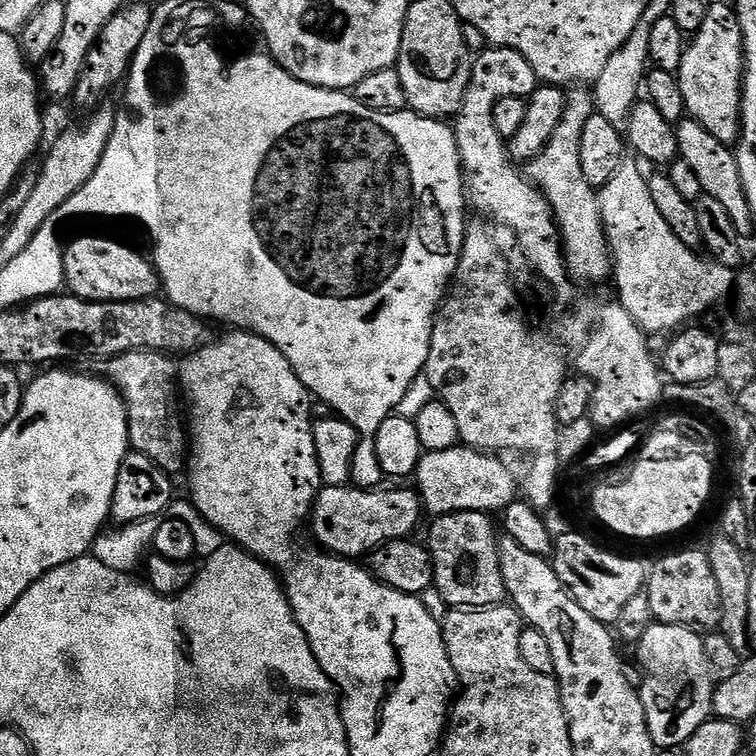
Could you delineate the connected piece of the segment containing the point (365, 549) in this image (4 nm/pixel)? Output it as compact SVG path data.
M355 486L321 487L310 513L310 528L323 551L345 558L367 557L374 549L392 540L407 540L420 524L422 505L415 491L404 488L369 490Z

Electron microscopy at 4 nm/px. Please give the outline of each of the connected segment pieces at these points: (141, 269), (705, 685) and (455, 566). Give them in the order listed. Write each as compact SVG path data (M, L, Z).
M107 235L99 240L82 240L64 261L67 291L82 300L146 300L157 295L162 281L156 265L140 252L127 248Z
M654 622L650 626L650 630L646 630L646 634L642 634L638 651L640 651L640 668L644 671L644 681L639 681L638 691L644 707L648 733L657 749L679 749L692 736L694 730L698 730L698 726L702 726L710 719L713 685L709 684L708 675L704 669L703 645L704 636L699 631L684 628L681 624Z
M451 512L437 516L428 528L426 547L432 554L432 583L437 592L452 610L479 610L503 605L506 600L502 582L502 566L498 562L498 528L492 525L493 517L486 512Z

